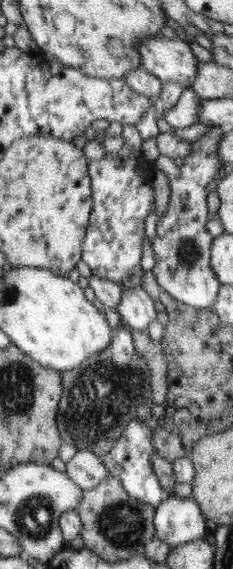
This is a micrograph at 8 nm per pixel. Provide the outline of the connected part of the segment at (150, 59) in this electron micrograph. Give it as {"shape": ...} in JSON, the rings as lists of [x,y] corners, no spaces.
{"shape":[[[158,35],[143,39],[138,44],[138,52],[142,56],[141,67],[159,77],[162,83],[173,81],[182,88],[191,88],[200,62],[187,41]]]}

